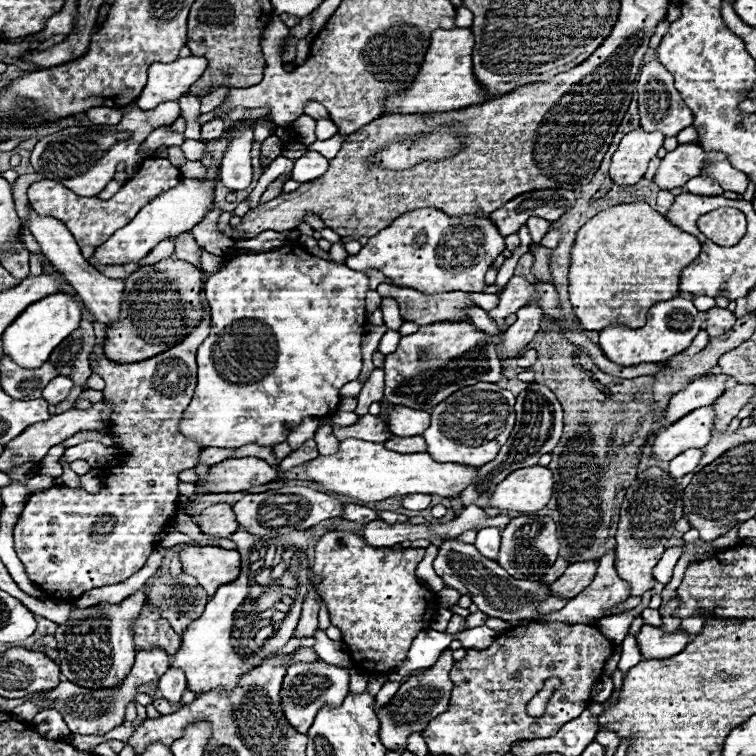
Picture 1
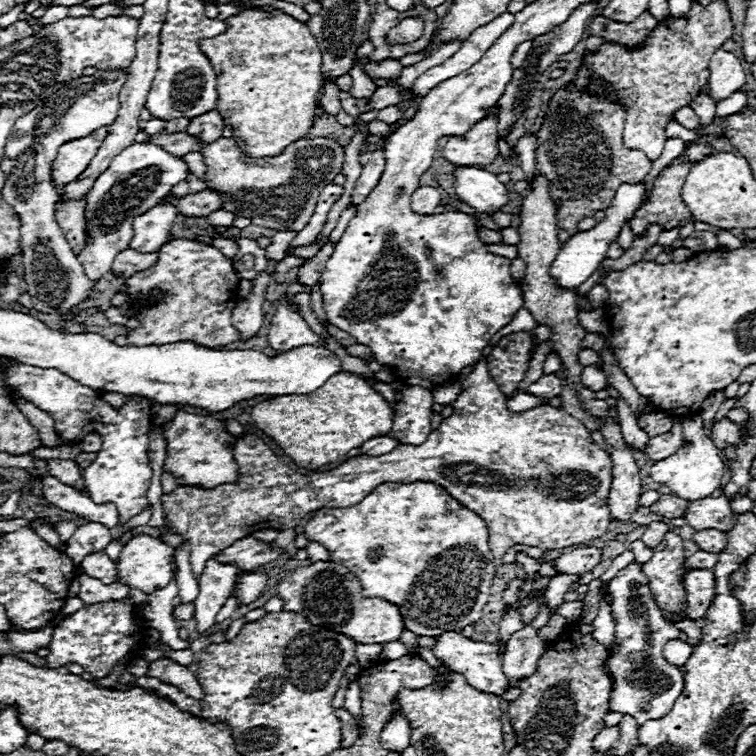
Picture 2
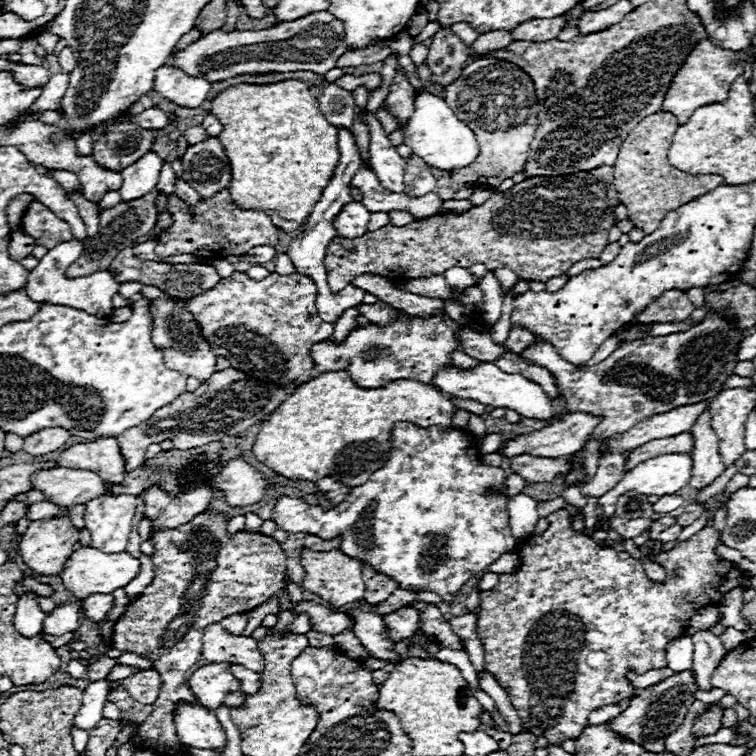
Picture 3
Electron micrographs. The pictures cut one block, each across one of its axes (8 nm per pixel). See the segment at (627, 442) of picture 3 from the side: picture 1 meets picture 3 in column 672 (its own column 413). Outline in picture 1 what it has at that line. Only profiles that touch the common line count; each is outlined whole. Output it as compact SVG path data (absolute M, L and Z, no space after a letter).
M388 406L388 428L396 436L420 436L430 424L430 414L404 406Z

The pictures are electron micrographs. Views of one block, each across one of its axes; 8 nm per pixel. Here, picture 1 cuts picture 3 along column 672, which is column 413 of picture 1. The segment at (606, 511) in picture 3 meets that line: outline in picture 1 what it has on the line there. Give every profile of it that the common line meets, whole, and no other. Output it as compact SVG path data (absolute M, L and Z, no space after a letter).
M346 438L338 444L338 452L330 456L318 456L306 464L306 474L312 482L324 486L332 494L350 496L360 502L378 502L402 494L438 494L444 498L456 498L472 480L478 468L436 462L428 452L398 454L386 450L378 442L366 442L358 438Z

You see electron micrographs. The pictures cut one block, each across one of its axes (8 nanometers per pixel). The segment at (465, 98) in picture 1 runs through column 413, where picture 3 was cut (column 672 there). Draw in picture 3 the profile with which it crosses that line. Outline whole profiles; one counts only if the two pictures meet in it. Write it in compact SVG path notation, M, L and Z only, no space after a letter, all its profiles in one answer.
M710 40L698 42L694 52L690 52L686 62L682 64L678 76L674 76L674 84L670 84L670 92L666 92L666 102L662 104L662 110L674 114L678 118L678 124L682 126L686 124L686 120L690 120L690 114L694 114L696 108L714 102L724 102L730 92L730 84L744 74L748 58L750 56L742 50L724 50L714 46Z

